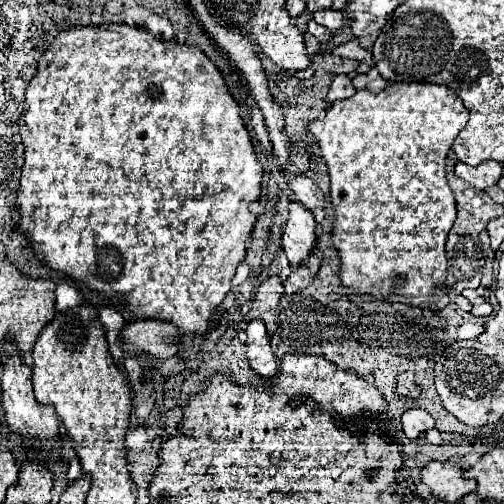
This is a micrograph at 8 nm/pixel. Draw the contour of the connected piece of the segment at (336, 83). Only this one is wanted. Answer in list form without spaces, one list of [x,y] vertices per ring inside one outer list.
[[[338,74],[332,80],[332,84],[330,84],[330,90],[328,90],[326,100],[328,102],[334,102],[334,100],[340,100],[340,98],[350,98],[350,96],[354,96],[354,92],[356,92],[356,88],[352,86],[350,78],[344,76],[344,74]]]

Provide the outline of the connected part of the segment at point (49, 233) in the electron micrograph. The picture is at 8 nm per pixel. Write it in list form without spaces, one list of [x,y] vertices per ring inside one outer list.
[[[112,24],[106,28],[84,26],[62,30],[42,54],[36,76],[26,88],[26,110],[18,118],[18,128],[24,144],[24,168],[16,194],[16,206],[20,210],[20,232],[34,246],[36,258],[50,270],[62,272],[64,276],[72,278],[84,300],[90,304],[104,304],[104,298],[98,296],[104,294],[110,306],[118,310],[128,310],[136,318],[156,318],[172,322],[178,326],[182,336],[206,334],[210,316],[230,292],[230,282],[234,278],[236,266],[246,256],[246,242],[254,226],[254,216],[250,216],[252,212],[248,210],[248,202],[258,200],[260,196],[264,168],[252,148],[250,136],[240,118],[240,110],[234,104],[234,98],[230,96],[220,70],[204,56],[204,52],[200,48],[178,44],[176,40],[162,42],[148,30],[132,28],[126,24]]]

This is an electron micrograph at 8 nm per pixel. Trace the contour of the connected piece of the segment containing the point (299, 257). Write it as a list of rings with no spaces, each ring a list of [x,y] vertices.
[[[290,202],[288,222],[282,234],[282,248],[292,266],[302,264],[310,256],[310,250],[314,248],[314,240],[316,240],[314,228],[316,222],[312,212],[302,208],[302,204],[298,202]]]

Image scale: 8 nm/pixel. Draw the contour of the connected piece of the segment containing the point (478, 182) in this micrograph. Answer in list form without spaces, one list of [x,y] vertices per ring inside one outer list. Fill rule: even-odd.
[[[456,162],[456,176],[476,186],[478,190],[484,190],[492,184],[498,184],[498,180],[502,178],[502,164],[486,162],[478,166],[466,166],[464,162]]]

